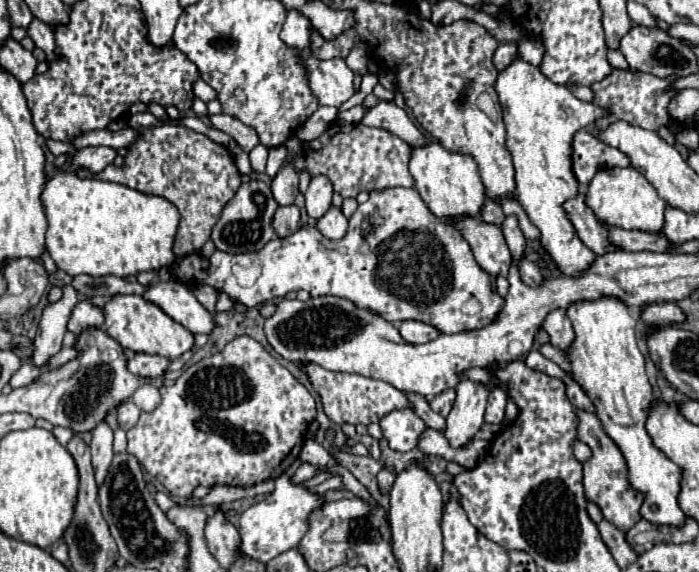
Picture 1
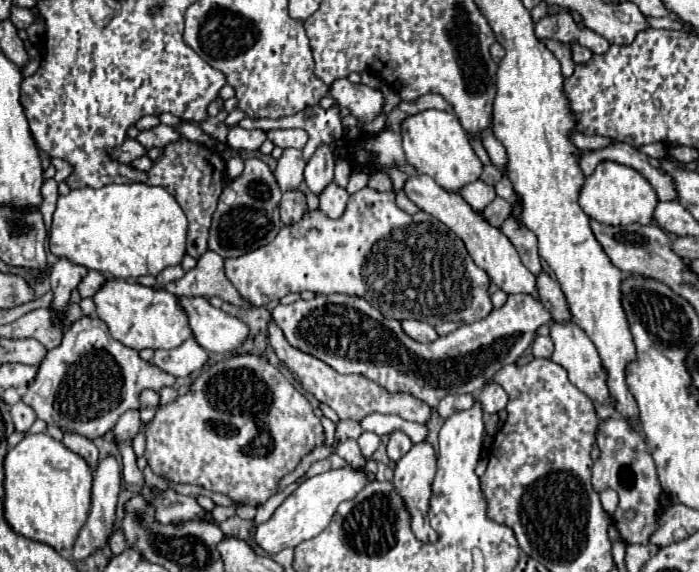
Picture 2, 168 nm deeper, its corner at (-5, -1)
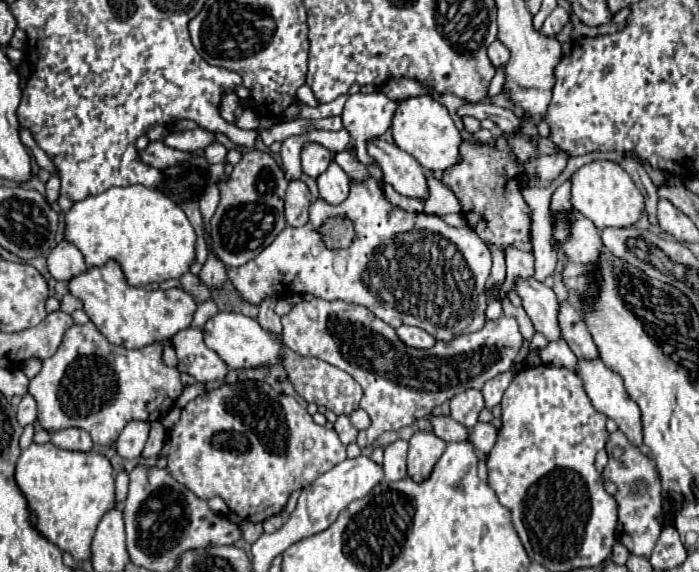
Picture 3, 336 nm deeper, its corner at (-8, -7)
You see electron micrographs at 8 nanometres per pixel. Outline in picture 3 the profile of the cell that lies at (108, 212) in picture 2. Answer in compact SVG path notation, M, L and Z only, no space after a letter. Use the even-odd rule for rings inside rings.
M142 185L112 187L74 203L64 215L64 239L80 249L88 267L102 267L114 259L134 287L188 273L196 247L196 233L184 211L168 195Z

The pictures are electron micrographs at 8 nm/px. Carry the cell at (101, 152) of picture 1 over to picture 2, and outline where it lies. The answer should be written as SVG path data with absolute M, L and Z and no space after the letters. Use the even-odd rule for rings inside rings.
M125 139L125 143L119 145L117 149L113 149L111 155L121 163L133 163L135 159L147 155L147 149L143 149L143 145L139 145L139 141L135 141L135 139Z

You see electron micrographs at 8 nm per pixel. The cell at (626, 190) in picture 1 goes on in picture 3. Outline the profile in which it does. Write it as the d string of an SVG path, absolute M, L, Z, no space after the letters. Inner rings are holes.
M592 161L580 167L572 177L572 207L578 209L582 215L594 221L598 229L606 227L630 227L634 225L644 209L644 195L632 181L632 177L612 161Z

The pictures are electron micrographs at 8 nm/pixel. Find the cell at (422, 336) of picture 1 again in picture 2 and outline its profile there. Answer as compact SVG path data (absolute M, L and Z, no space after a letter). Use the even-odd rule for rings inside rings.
M407 319L407 321L403 321L401 325L403 325L403 331L405 331L411 339L415 339L415 341L431 343L431 341L435 341L435 337L439 337L439 335L437 335L437 331L435 331L431 325L423 323L423 321Z

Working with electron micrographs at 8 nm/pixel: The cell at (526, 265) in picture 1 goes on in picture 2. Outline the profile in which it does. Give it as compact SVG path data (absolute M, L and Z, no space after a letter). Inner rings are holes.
M547 273L537 275L537 289L543 305L547 305L547 311L551 313L553 321L571 321L571 311L567 307L565 295L557 281L553 281Z

